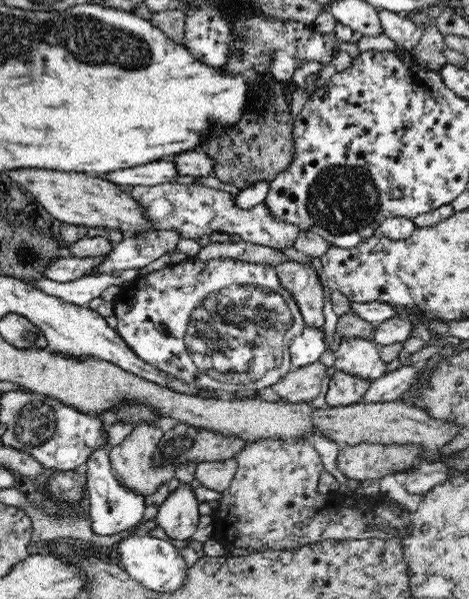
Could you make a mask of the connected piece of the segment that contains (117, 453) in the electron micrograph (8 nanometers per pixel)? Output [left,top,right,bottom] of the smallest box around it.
[108,423,186,498]

